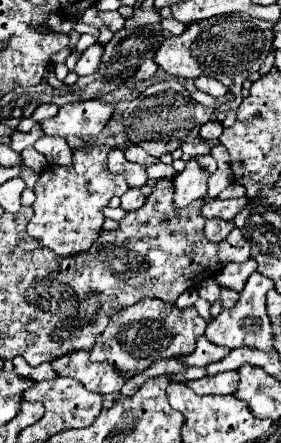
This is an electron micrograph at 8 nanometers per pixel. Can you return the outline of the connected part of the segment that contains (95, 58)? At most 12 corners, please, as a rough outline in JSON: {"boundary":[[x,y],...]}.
{"boundary":[[94,44],[82,52],[76,74],[96,72],[104,46]]}

